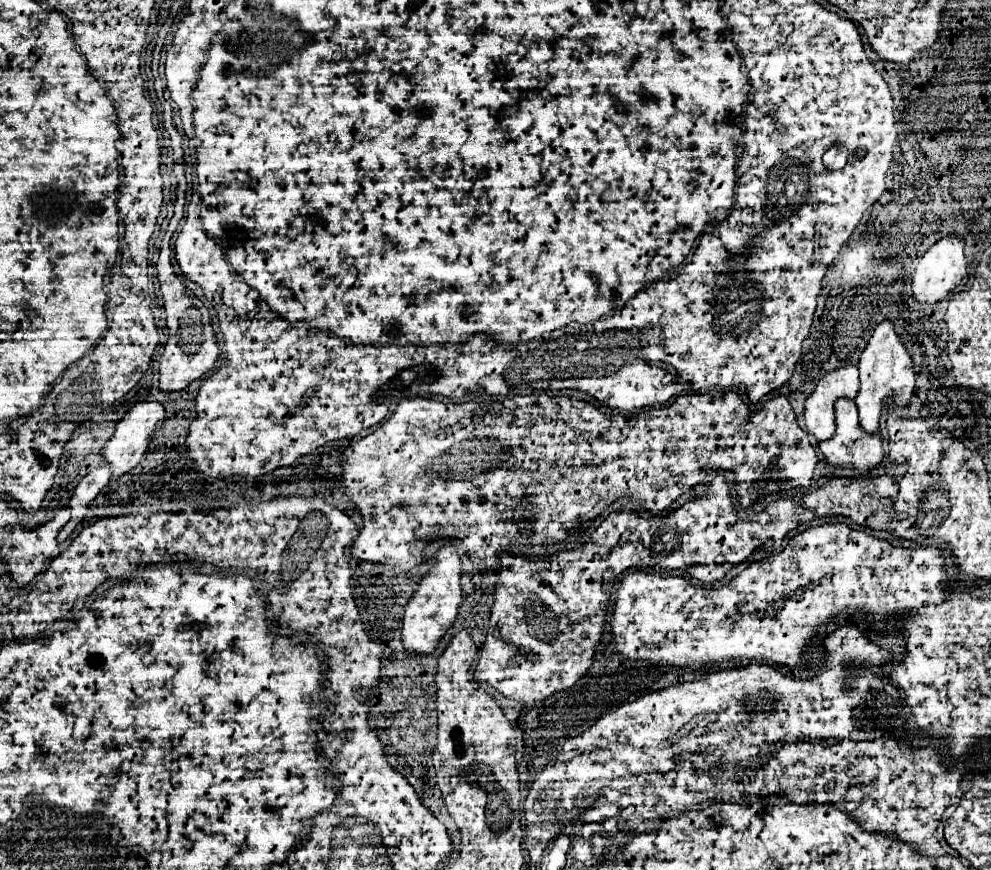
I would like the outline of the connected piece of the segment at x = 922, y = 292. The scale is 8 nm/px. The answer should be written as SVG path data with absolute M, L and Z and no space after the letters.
M955 235L943 237L921 257L913 275L913 297L923 305L935 305L943 301L951 291L965 285L967 281L969 281L969 271L967 271L967 259L963 253L963 241Z

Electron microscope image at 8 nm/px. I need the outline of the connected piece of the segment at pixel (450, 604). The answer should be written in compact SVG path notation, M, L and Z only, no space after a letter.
M443 547L435 557L433 569L421 579L415 595L409 599L409 603L405 607L401 641L409 655L431 655L435 651L435 647L439 645L441 637L455 623L455 619L459 615L459 605L463 601L459 579L461 579L459 555L453 547Z

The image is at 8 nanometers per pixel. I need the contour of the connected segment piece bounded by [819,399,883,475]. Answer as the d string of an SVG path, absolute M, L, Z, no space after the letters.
M839 399L835 403L835 417L837 417L837 433L829 441L819 443L819 449L821 449L823 457L825 457L825 461L829 465L833 465L833 467L855 469L857 475L863 475L863 473L879 467L879 463L883 459L881 437L861 431L861 425L859 425L859 419L857 419L857 405L853 401Z

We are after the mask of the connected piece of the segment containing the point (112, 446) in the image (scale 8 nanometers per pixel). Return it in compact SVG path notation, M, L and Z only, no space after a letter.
M147 401L147 403L137 403L133 405L125 415L123 419L117 423L115 427L115 433L113 437L105 443L105 447L101 449L101 457L103 457L103 463L107 463L113 471L111 475L111 483L117 481L121 475L129 473L133 467L139 465L143 453L147 451L147 445L157 429L157 425L165 419L165 409L161 403L155 403L155 401Z

